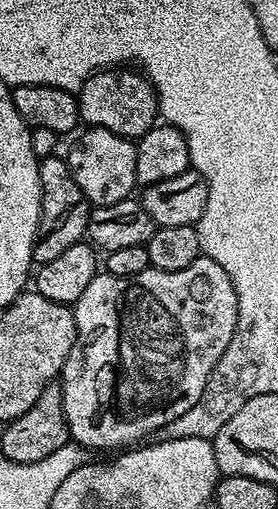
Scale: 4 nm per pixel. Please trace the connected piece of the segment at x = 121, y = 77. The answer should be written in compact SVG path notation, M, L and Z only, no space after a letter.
M111 67L93 73L93 77L79 89L77 105L81 111L81 119L86 125L106 128L115 134L130 138L140 138L159 120L157 92L137 70L118 70Z

